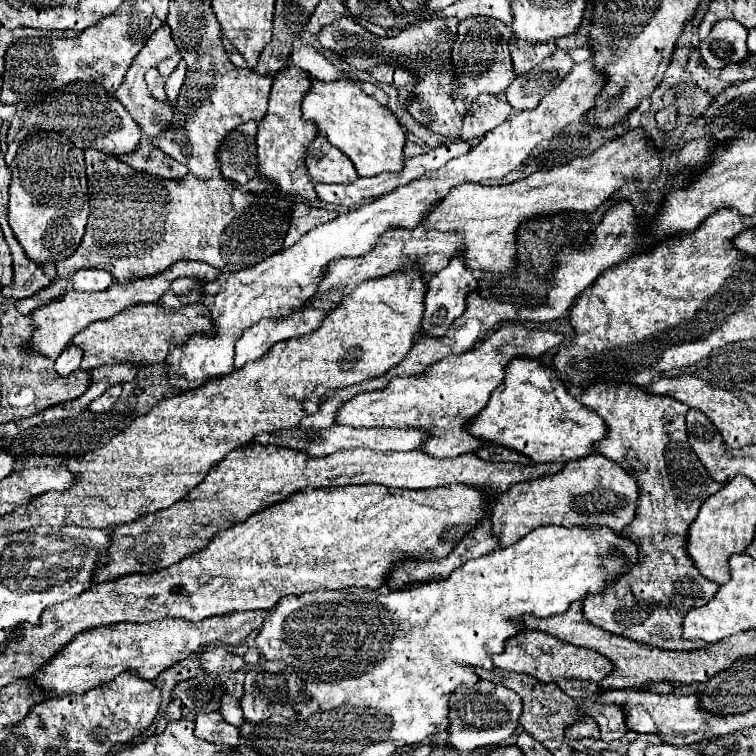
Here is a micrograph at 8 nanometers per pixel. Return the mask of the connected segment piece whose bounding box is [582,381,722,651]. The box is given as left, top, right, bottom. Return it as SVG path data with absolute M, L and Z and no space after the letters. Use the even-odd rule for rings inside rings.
M612 381L592 383L582 395L582 403L606 423L606 435L594 445L594 451L606 457L624 457L624 464L619 465L636 475L640 491L634 521L618 533L638 545L638 563L628 573L608 581L602 593L586 595L584 619L604 631L650 647L700 649L706 643L686 641L680 625L688 609L702 607L714 597L718 585L696 571L686 555L684 539L702 501L720 491L722 485L708 475L688 443L684 423L688 407L676 399L654 397L634 385ZM626 443L634 443L634 447Z

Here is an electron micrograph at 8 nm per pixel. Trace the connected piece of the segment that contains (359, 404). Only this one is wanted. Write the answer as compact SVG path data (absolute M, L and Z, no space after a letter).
M510 323L500 327L498 331L494 331L492 335L486 337L486 341L482 341L478 347L460 353L460 355L448 355L448 359L434 363L432 367L428 367L428 371L424 371L424 375L410 375L410 377L396 377L392 379L392 383L388 383L388 387L380 389L380 391L368 391L368 393L360 393L356 397L352 397L350 401L346 401L340 411L336 413L336 425L350 425L350 427L408 427L408 429L418 429L418 431L428 431L428 443L424 443L424 447L420 447L422 453L432 455L434 459L452 459L456 455L462 453L470 453L476 451L478 447L482 447L482 441L468 435L468 431L464 429L468 419L474 419L482 407L488 403L490 393L502 383L504 379L504 367L508 363L508 359L512 357L540 357L542 353L546 353L548 349L556 347L562 343L562 335L552 333L548 329L530 329L524 327L520 323Z

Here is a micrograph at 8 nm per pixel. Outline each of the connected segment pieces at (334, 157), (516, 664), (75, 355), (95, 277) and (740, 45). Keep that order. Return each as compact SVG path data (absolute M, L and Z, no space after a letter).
M320 133L310 143L305 162L314 183L352 183L358 179L352 161L344 159L344 153L336 151Z
M522 631L520 635L506 639L506 651L494 655L492 661L494 661L494 667L498 667L498 669L526 673L544 683L558 681L558 679L582 679L582 681L600 683L600 679L604 679L612 671L612 663L604 655L600 655L592 649L564 643L544 631Z
M68 345L60 357L56 359L56 371L58 375L70 375L72 371L76 371L80 367L80 361L82 361L82 349L80 347L74 347L74 345Z
M80 269L72 273L72 285L76 291L104 291L112 285L112 275L100 269Z
M722 19L712 27L710 35L700 43L702 59L714 67L722 69L728 63L738 63L748 57L746 29L734 19Z

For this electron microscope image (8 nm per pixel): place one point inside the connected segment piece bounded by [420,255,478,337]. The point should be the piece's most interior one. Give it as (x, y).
(447, 290)

